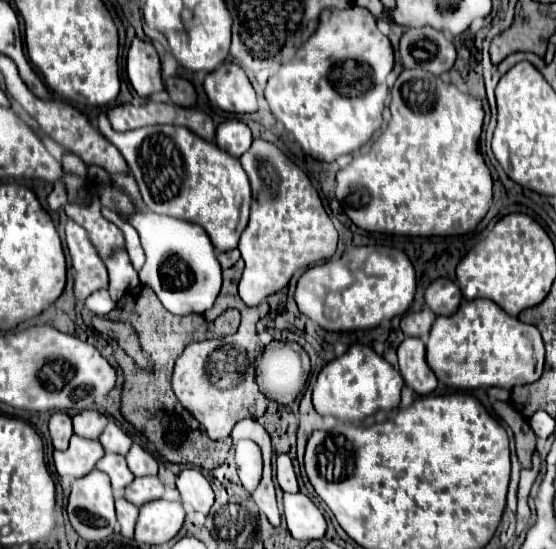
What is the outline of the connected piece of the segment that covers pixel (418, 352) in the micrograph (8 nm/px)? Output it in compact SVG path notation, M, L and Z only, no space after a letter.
M407 337L397 349L397 357L401 377L417 395L429 395L435 391L437 377L425 361L425 343L421 339Z

